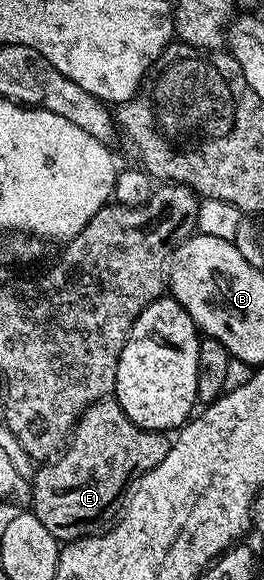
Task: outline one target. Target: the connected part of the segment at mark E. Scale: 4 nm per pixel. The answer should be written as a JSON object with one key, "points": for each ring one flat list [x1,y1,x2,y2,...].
{"points":[[105,399,95,401,91,407,87,409,76,422,76,427,72,431,70,444,53,460,51,463,45,464,44,469,35,474,34,488,32,490,32,499,30,502,31,512,35,513,36,517,42,523,42,527,46,527,46,531,50,531,50,535,54,535,56,540,61,543,71,543,77,541,80,537,95,537,97,533,105,532,121,516,122,510,126,505,126,498,129,496,130,490,139,482,140,478,144,477,154,467,158,467,158,463,162,463,162,459,166,459,166,451,168,450,170,441,163,433,155,433,153,429,143,429,138,427,126,415,126,411,122,411,122,407,115,399]]}

